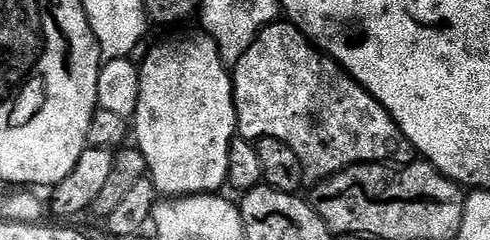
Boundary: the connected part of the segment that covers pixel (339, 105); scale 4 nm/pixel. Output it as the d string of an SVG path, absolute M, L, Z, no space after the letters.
M275 22L263 28L233 65L232 79L237 135L251 142L260 141L265 136L284 142L284 146L290 147L296 158L300 158L302 179L307 185L313 186L319 180L335 176L353 164L393 162L405 166L415 159L414 147L398 131L388 110L384 110L384 106L380 106L380 102L376 102L376 98L372 98L372 94L356 83L332 57L319 52L289 23Z

